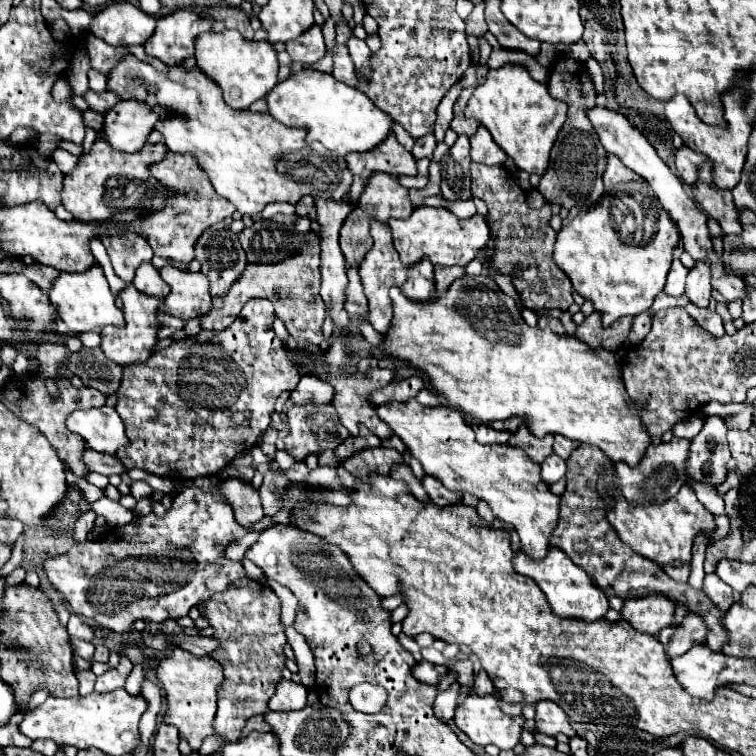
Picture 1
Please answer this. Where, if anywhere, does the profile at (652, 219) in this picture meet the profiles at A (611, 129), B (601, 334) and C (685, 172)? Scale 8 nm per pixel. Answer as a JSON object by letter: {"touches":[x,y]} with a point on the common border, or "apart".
{"A":{"touches":[652,191]},"B":{"touches":[613,321]},"C":"apart"}

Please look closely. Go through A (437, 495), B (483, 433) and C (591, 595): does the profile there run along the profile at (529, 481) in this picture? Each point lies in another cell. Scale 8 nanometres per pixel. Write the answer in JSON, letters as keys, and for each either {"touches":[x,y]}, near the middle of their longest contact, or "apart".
{"A":{"touches":[441,484]},"B":{"touches":[483,443]},"C":{"touches":[533,557]}}

